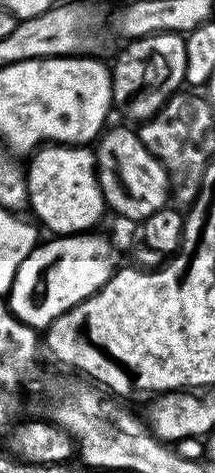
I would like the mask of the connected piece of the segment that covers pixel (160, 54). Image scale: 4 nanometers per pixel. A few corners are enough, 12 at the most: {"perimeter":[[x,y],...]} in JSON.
{"perimeter":[[164,32],[126,43],[111,96],[150,120],[186,83],[187,40]]}

